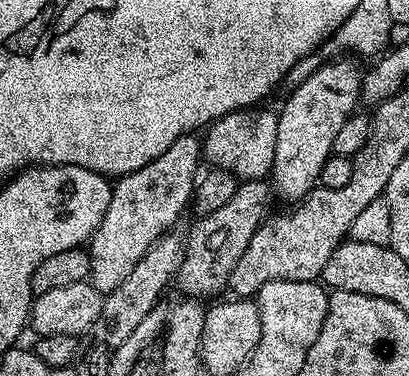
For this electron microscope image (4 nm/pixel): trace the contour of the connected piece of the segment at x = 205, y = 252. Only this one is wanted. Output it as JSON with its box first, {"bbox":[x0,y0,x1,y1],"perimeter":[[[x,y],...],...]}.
{"bbox":[175,179,271,299],"perimeter":[[[265,179],[238,184],[235,199],[219,207],[219,211],[211,211],[211,215],[194,220],[193,230],[187,233],[185,261],[175,278],[176,284],[181,284],[188,296],[198,299],[216,298],[221,295],[216,293],[226,292],[231,271],[235,271],[235,263],[239,263],[255,231],[266,220],[265,208],[269,205],[269,193],[271,197],[271,185]]]}

